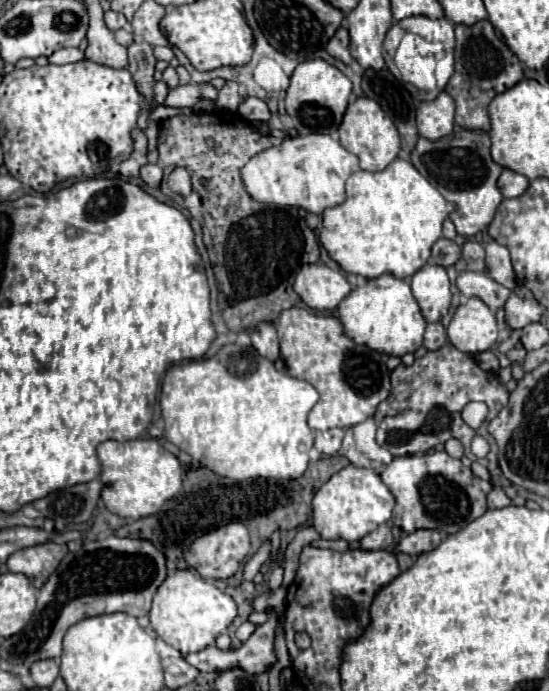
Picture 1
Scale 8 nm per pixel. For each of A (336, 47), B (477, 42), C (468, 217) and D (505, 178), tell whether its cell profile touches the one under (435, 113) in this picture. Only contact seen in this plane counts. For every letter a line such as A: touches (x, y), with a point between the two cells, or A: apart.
A: apart
B: touches (454, 106)
C: touches (436, 139)
D: apart

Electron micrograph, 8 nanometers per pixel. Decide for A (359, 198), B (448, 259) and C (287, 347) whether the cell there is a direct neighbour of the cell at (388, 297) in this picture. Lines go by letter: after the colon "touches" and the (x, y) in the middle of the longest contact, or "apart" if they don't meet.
A: touches (387, 273)
B: apart
C: touches (355, 341)

